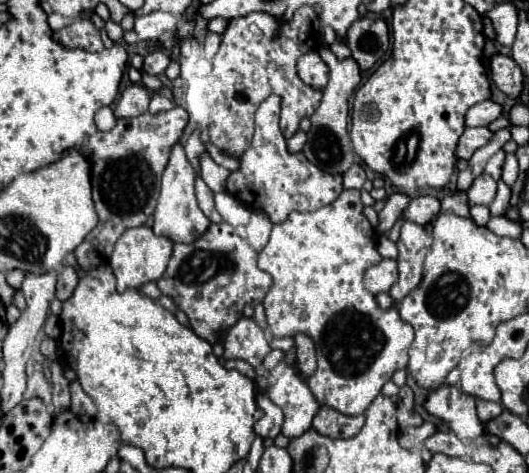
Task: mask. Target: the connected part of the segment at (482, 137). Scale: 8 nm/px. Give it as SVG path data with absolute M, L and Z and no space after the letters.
M466 127L458 145L458 159L468 161L476 149L484 147L492 139L492 135L494 133L488 127Z

